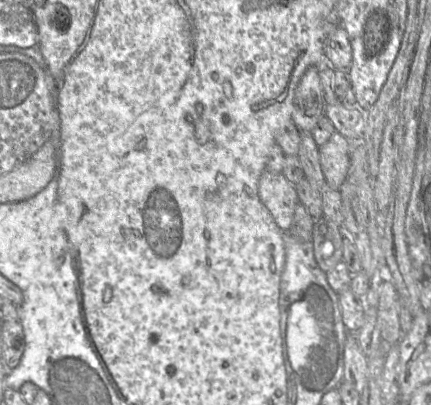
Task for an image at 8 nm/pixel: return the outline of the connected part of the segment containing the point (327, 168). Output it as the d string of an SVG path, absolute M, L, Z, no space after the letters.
M335 131L323 145L319 146L319 156L327 185L333 189L340 189L350 167L351 142Z

